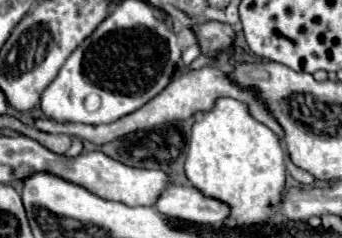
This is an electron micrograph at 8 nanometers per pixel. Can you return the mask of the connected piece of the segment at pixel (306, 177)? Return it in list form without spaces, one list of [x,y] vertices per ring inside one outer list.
[[[287,156],[287,170],[291,172],[291,176],[293,176],[299,184],[303,184],[303,186],[313,186],[315,178],[313,178],[307,170],[301,170],[301,168],[293,166],[293,162],[291,162],[291,158],[289,158],[289,156]]]

